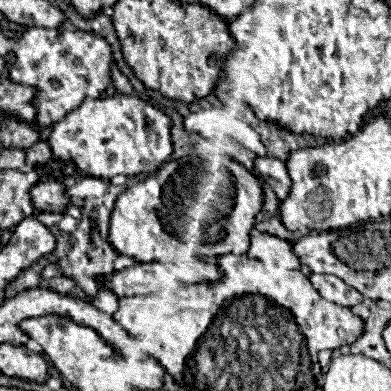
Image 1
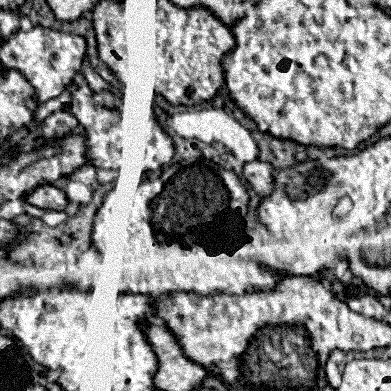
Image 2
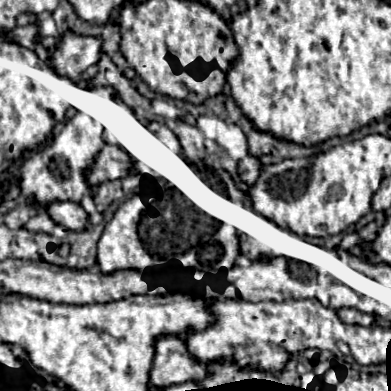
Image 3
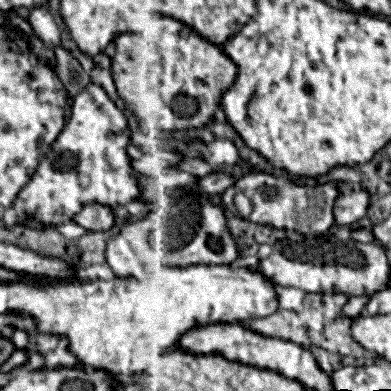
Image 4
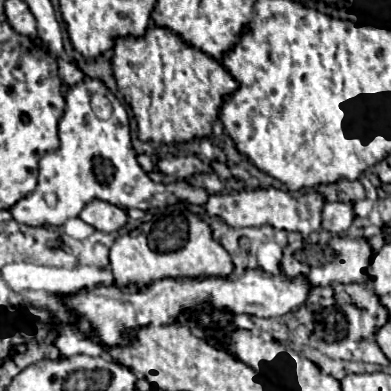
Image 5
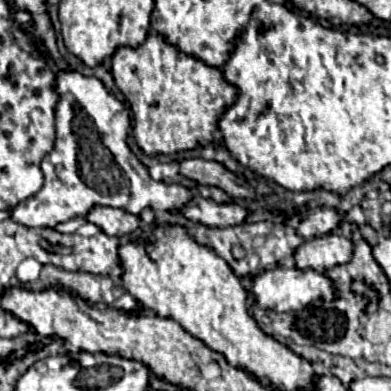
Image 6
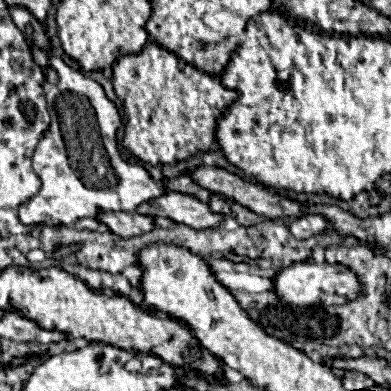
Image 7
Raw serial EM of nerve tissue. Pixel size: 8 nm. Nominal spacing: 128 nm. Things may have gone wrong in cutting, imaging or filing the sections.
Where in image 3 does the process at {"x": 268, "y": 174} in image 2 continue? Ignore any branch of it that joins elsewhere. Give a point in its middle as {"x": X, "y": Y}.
{"x": 249, "y": 168}

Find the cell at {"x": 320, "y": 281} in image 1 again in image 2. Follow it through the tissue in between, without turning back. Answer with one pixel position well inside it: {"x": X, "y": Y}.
{"x": 368, "y": 307}

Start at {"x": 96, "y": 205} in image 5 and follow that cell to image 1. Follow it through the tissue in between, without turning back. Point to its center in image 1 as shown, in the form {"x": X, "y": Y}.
{"x": 51, "y": 196}

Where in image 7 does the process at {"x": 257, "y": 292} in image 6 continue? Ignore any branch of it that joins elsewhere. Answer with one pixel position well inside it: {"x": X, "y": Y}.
{"x": 307, "y": 284}

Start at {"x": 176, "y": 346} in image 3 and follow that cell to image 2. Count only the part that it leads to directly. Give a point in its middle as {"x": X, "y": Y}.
{"x": 177, "y": 375}

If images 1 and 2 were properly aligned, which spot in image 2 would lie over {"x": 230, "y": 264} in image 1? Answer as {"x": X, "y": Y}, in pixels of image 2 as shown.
{"x": 239, "y": 266}

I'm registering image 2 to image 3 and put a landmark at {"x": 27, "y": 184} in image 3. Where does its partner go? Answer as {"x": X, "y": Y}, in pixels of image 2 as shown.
{"x": 15, "y": 173}

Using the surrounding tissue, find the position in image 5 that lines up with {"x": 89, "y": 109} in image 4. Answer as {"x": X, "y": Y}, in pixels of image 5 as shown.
{"x": 89, "y": 105}

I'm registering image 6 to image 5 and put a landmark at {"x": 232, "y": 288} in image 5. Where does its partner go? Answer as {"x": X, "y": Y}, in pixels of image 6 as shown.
{"x": 232, "y": 288}

